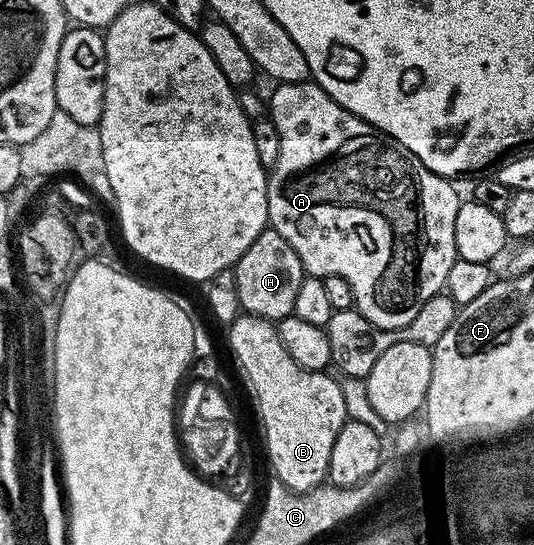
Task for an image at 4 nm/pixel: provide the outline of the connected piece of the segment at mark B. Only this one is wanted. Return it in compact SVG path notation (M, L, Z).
M240 315L228 326L229 349L233 352L233 361L245 380L245 389L257 408L257 417L261 420L261 429L265 432L265 449L269 452L269 461L273 464L276 480L292 489L295 493L306 493L316 489L328 478L328 464L331 463L331 451L336 436L345 426L348 418L347 407L341 382L336 376L328 377L328 372L316 373L310 369L299 367L291 355L287 355L287 347L283 347L283 339L279 339L276 324L261 317Z

